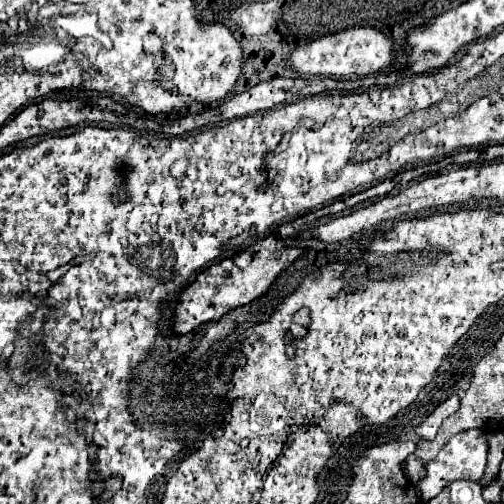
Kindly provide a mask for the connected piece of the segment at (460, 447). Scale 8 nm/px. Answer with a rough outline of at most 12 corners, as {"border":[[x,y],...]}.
{"border":[[484,431],[454,435],[416,483],[420,499],[454,479],[480,481],[488,465]]}

